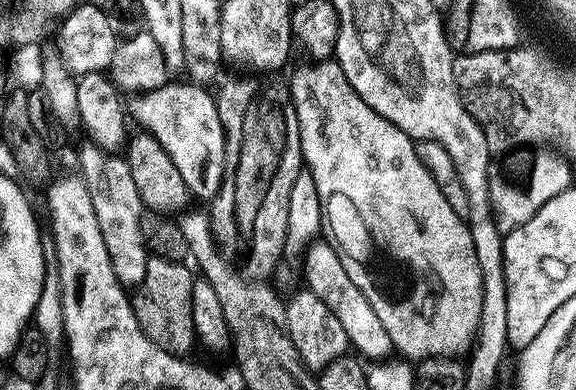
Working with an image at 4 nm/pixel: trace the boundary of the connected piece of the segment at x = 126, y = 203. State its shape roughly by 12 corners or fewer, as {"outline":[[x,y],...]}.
{"outline":[[80,148],[84,179],[115,277],[144,281],[141,195],[130,172],[108,172],[109,149]]}

